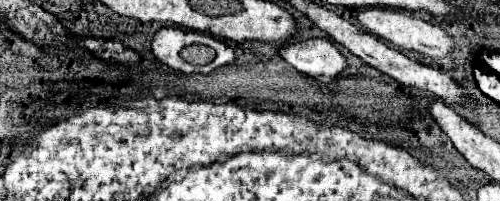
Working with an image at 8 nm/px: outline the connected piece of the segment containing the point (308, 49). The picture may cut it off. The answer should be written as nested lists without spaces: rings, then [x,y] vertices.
[[[304,40],[292,42],[280,48],[280,56],[298,72],[308,74],[324,84],[336,82],[336,78],[348,68],[346,56],[330,40]]]

